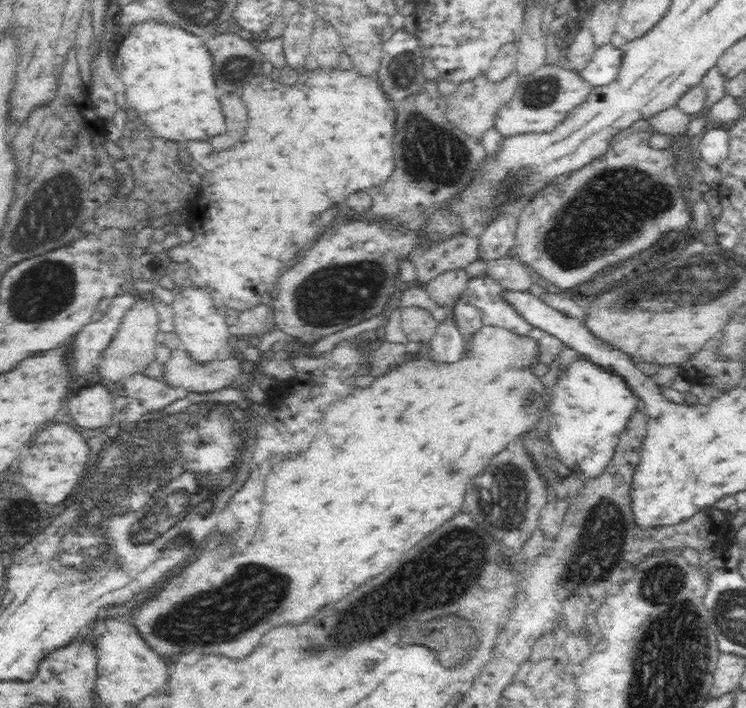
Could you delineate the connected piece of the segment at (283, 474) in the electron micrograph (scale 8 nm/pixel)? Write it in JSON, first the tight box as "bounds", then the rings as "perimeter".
{"bounds":[132,323,549,656],"perimeter":[[[484,323],[478,330],[474,330],[468,340],[466,340],[466,350],[462,352],[460,360],[456,362],[440,362],[434,360],[428,352],[418,352],[416,358],[396,362],[388,368],[386,374],[378,376],[372,386],[366,388],[354,388],[346,398],[338,400],[328,408],[324,414],[324,422],[320,426],[320,432],[312,440],[310,448],[296,456],[296,460],[290,460],[288,464],[280,464],[280,468],[274,468],[274,472],[266,478],[266,494],[264,494],[264,510],[262,510],[262,520],[260,520],[260,532],[256,532],[256,538],[250,542],[246,550],[240,554],[232,556],[230,560],[224,560],[224,564],[212,564],[212,552],[206,552],[196,560],[186,572],[182,572],[178,578],[174,578],[163,591],[157,594],[157,599],[147,601],[142,607],[137,608],[137,612],[132,614],[134,626],[140,630],[144,638],[160,652],[160,654],[172,654],[178,650],[218,650],[218,652],[232,652],[232,656],[240,656],[240,652],[248,652],[252,644],[260,638],[264,632],[264,622],[266,630],[276,626],[276,624],[286,624],[288,620],[302,622],[306,618],[312,618],[324,604],[340,600],[344,594],[366,582],[368,578],[384,572],[388,566],[392,566],[400,554],[404,554],[412,544],[422,540],[428,532],[456,516],[456,512],[462,508],[468,492],[468,478],[474,474],[480,474],[480,470],[488,468],[490,460],[500,454],[512,440],[516,440],[532,431],[535,424],[549,412],[546,406],[532,404],[528,406],[524,400],[532,400],[536,392],[546,390],[546,384],[542,384],[542,378],[534,372],[534,368],[542,362],[542,343],[539,338],[531,334],[520,334],[511,328],[502,325],[492,325]]]}

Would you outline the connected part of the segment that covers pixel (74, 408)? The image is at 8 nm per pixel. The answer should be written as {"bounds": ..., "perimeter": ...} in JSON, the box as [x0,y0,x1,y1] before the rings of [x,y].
{"bounds":[66,384,114,428],"perimeter":[[[95,384],[82,388],[70,402],[66,404],[66,412],[84,428],[112,426],[114,397],[106,387]]]}

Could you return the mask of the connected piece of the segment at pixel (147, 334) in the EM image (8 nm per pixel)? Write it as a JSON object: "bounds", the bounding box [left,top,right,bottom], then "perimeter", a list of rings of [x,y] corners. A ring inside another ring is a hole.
{"bounds":[95,296,158,382],"perimeter":[[[147,296],[139,297],[136,304],[124,314],[120,331],[112,338],[110,346],[104,350],[104,358],[95,370],[99,376],[112,382],[118,382],[126,375],[143,371],[152,360],[155,360],[158,322],[158,312],[152,299],[150,300]]]}

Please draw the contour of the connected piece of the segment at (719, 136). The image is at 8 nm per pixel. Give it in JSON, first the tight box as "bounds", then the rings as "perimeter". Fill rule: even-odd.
{"bounds":[693,125,730,166],"perimeter":[[[709,125],[694,139],[693,148],[696,154],[712,166],[716,166],[728,154],[730,133],[727,128],[728,125]]]}

